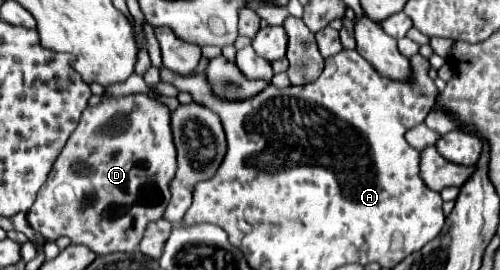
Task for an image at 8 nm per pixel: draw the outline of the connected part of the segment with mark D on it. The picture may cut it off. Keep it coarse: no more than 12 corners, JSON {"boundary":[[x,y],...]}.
{"boundary":[[86,106],[28,212],[46,242],[136,252],[176,174],[170,110]]}

